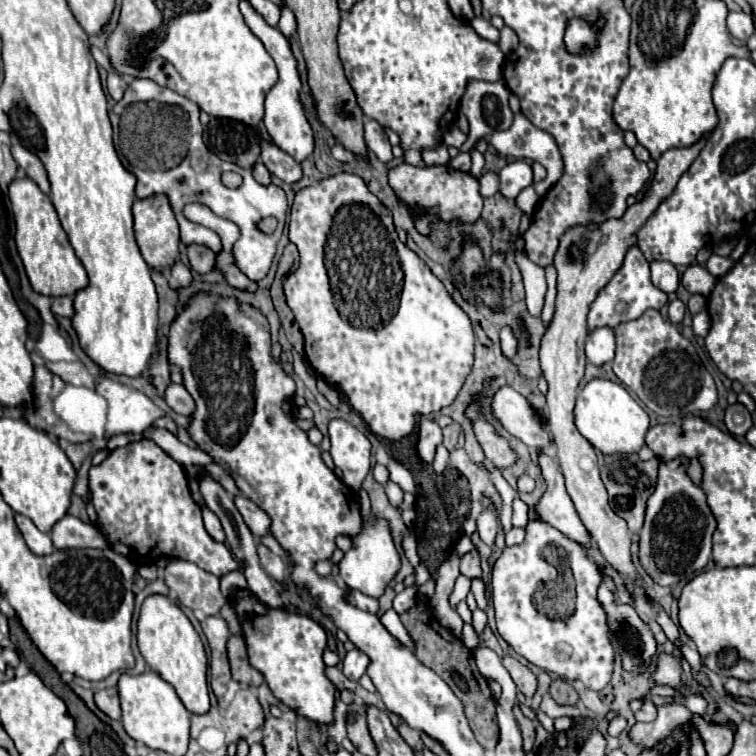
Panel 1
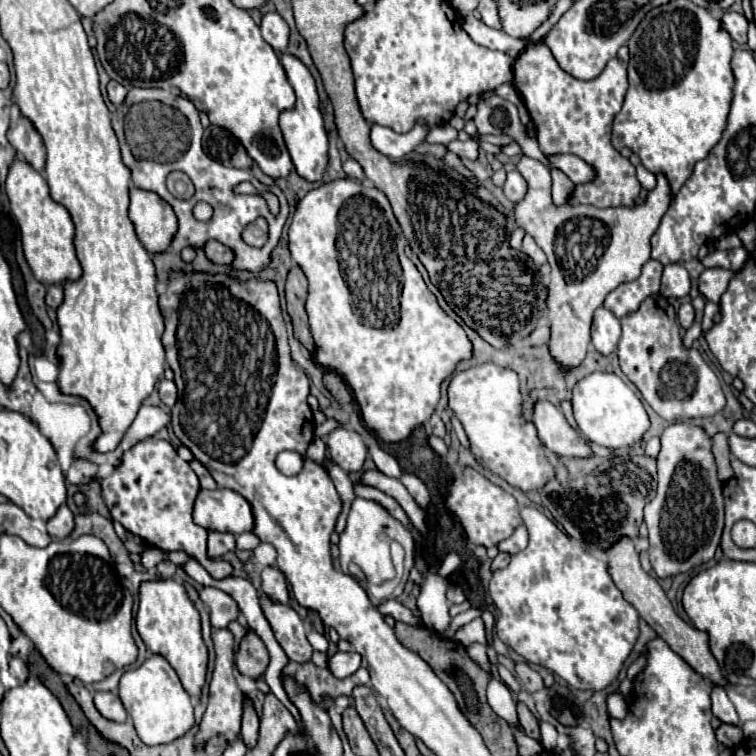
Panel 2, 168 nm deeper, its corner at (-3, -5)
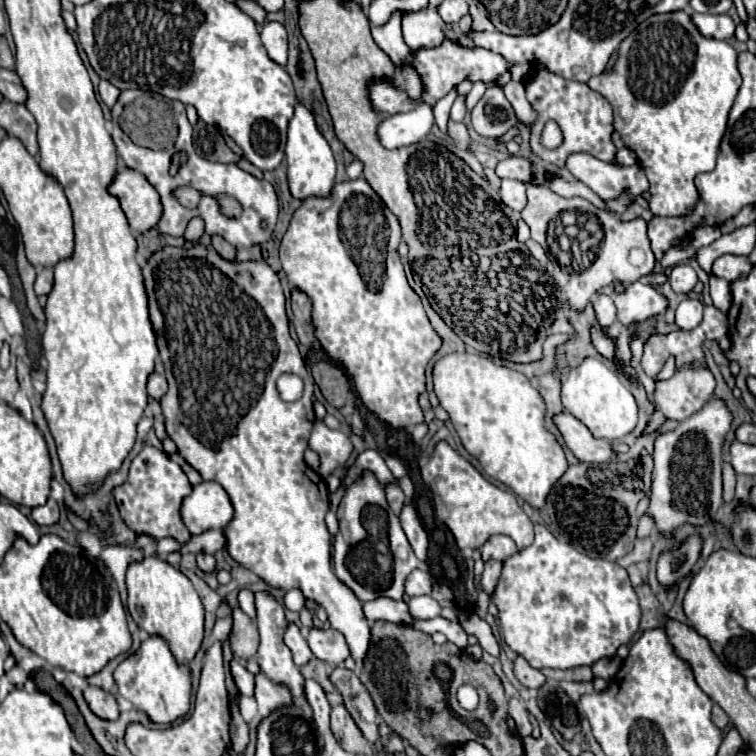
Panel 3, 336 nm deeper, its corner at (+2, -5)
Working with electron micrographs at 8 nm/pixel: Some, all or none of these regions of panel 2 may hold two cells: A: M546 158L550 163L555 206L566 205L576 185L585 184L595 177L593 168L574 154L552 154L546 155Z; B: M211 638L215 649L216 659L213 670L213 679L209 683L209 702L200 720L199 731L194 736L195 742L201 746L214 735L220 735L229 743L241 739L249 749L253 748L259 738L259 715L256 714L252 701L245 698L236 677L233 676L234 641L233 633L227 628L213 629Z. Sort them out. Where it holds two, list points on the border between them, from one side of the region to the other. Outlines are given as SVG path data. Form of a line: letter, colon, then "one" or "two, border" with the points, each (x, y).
A: two, border (549, 167), (553, 166), (561, 170), (576, 184)
B: two, border (245, 698), (241, 715), (240, 738)

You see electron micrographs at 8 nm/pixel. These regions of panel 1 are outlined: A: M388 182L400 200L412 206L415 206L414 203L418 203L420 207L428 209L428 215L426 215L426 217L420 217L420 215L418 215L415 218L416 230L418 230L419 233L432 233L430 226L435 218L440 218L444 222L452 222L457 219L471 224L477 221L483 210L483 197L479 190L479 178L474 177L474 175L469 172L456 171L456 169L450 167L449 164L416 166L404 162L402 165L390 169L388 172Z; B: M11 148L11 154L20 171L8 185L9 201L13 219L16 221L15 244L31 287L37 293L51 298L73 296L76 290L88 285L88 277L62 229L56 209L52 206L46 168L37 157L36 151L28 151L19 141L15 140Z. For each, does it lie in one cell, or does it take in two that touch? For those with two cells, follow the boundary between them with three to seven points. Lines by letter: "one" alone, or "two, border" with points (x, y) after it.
A: one
B: two, border (19, 172), (27, 174), (43, 192), (48, 194)

